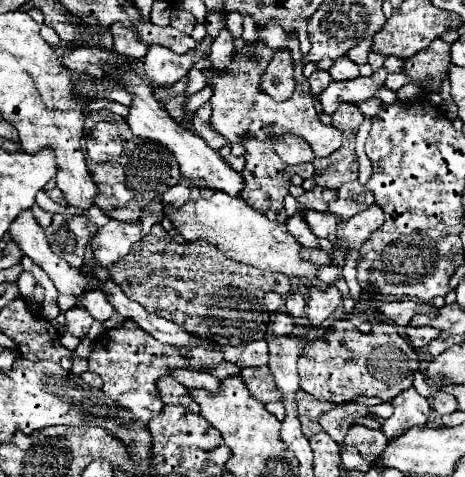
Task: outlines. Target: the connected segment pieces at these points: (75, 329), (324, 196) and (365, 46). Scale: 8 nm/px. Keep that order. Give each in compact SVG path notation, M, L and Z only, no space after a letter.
M75 306L75 308L67 310L65 318L67 318L67 330L77 338L83 338L93 324L91 314L83 306Z
M317 186L317 188L309 190L309 192L303 192L303 194L297 198L297 202L299 202L299 204L305 204L305 208L309 208L309 210L325 212L327 206L329 206L329 202L333 202L335 198L337 198L337 192L335 192L335 190L327 190L327 188Z
M363 40L361 44L357 44L357 46L353 46L349 52L347 52L347 58L349 60L353 60L355 64L367 64L367 54L369 54L369 50L371 50L371 40Z

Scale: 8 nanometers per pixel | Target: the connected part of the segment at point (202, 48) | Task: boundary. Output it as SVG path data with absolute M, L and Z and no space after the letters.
M207 36L203 42L199 42L199 48L191 50L185 56L179 56L165 46L157 46L157 44L149 46L149 52L143 60L147 78L161 88L173 86L175 82L179 82L181 78L187 76L187 72L191 70L191 66L197 60L205 58L205 52L209 46L211 46L211 36Z

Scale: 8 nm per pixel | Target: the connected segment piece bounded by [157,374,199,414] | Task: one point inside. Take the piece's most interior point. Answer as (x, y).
(171, 392)

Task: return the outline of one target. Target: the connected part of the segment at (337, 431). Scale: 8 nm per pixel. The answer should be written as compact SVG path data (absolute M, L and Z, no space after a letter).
M347 402L341 404L337 408L333 408L333 412L327 412L325 416L321 416L321 426L323 430L341 446L351 422L359 416L377 416L369 406L361 406L357 402Z

